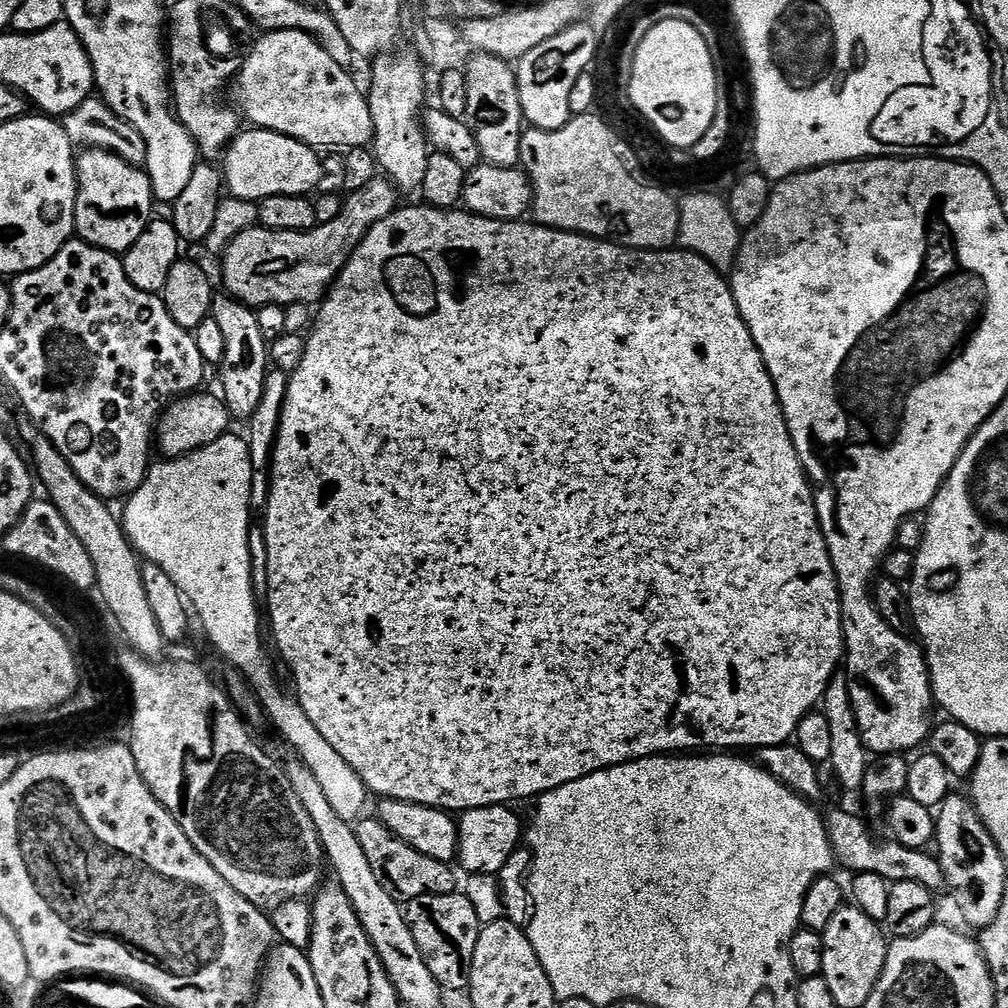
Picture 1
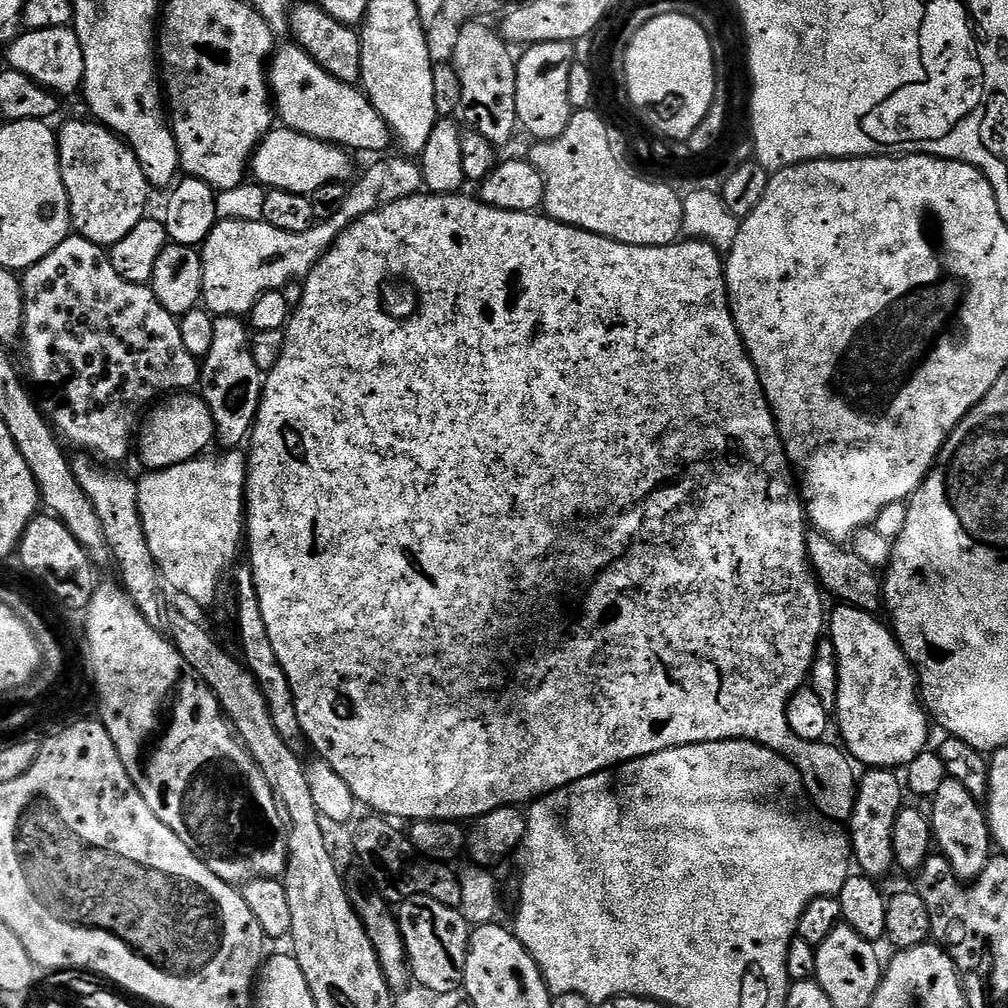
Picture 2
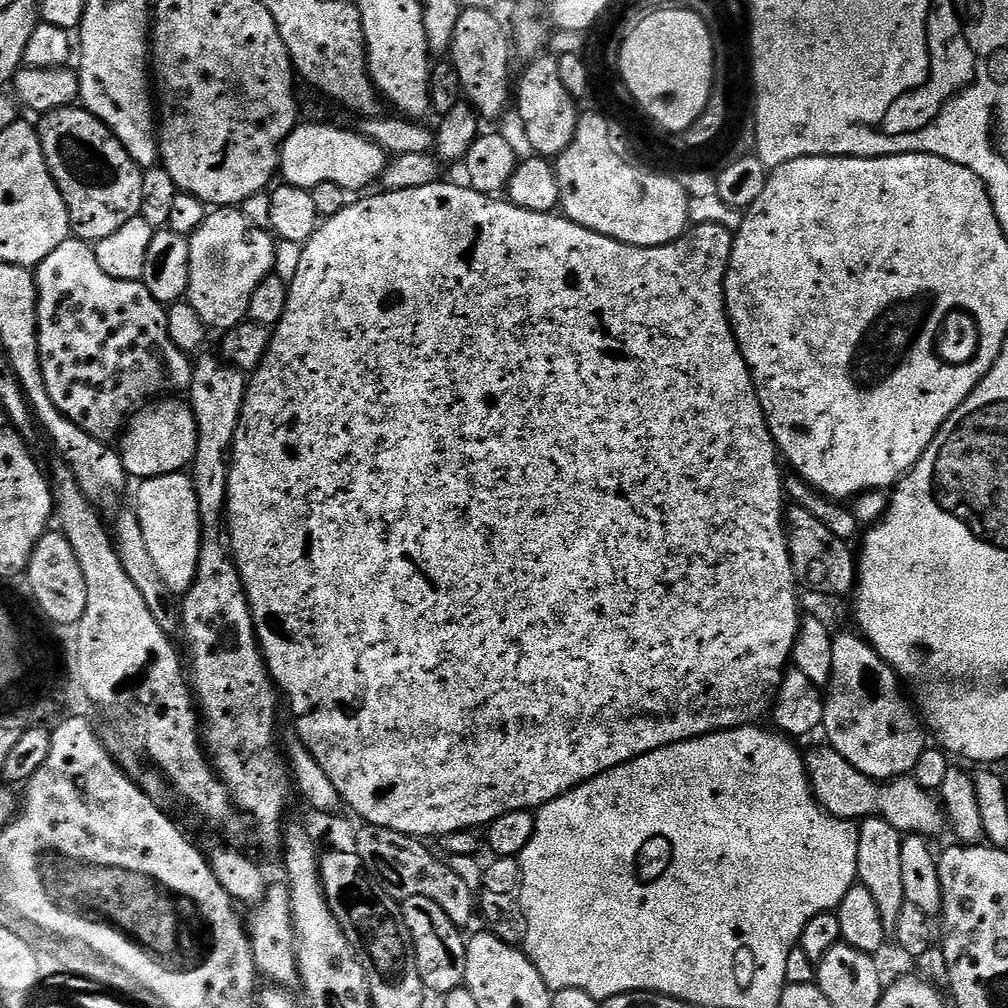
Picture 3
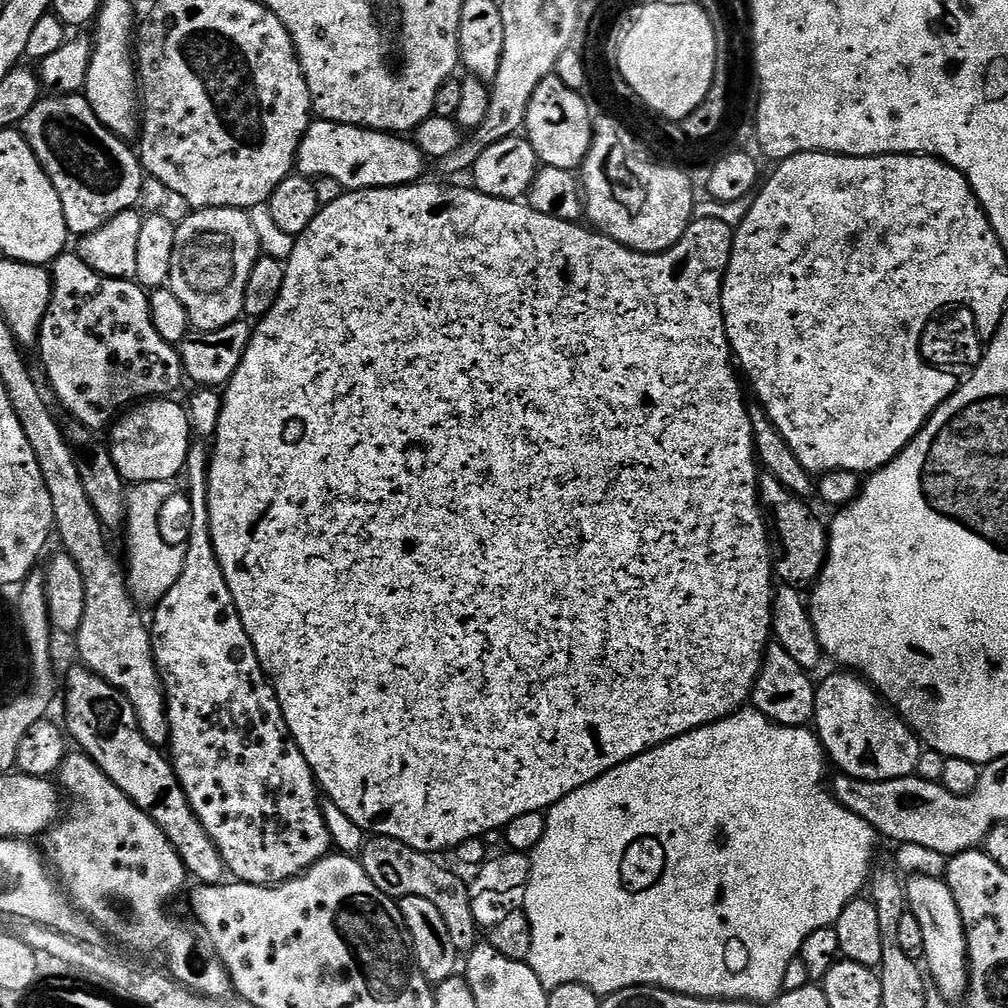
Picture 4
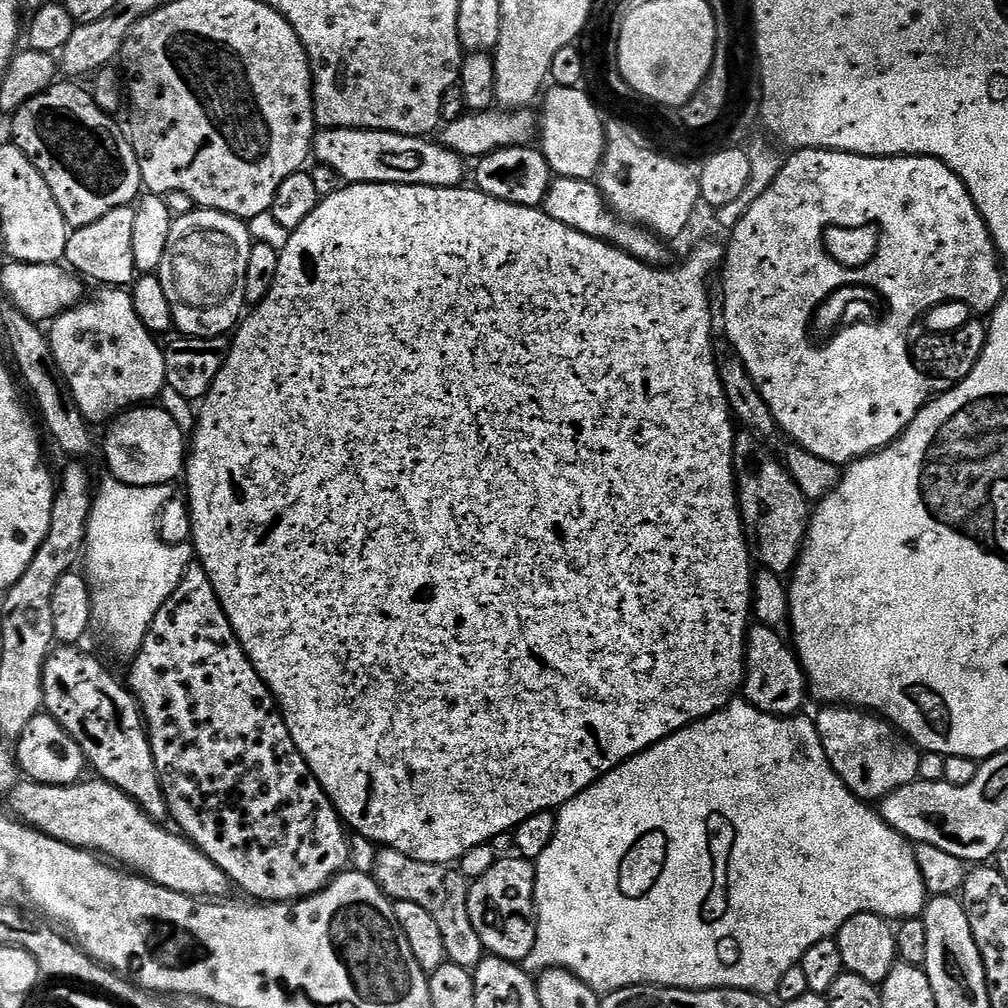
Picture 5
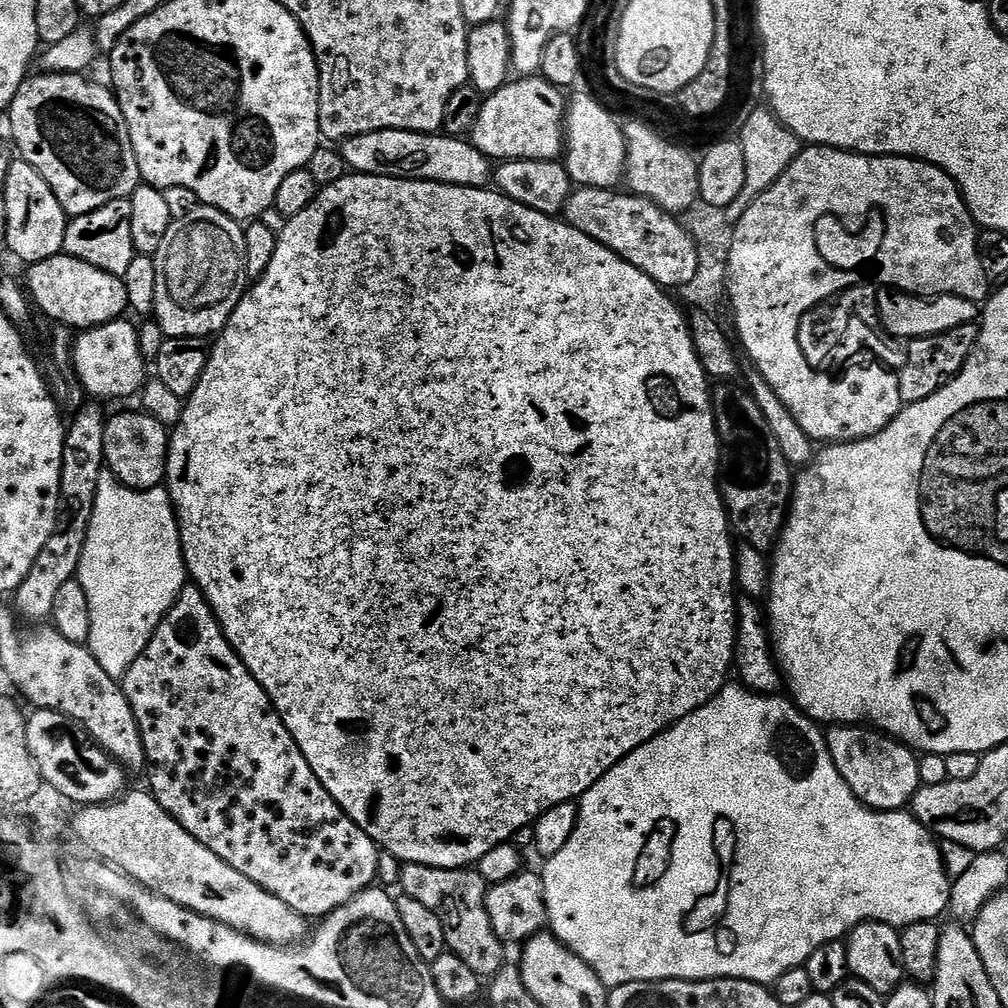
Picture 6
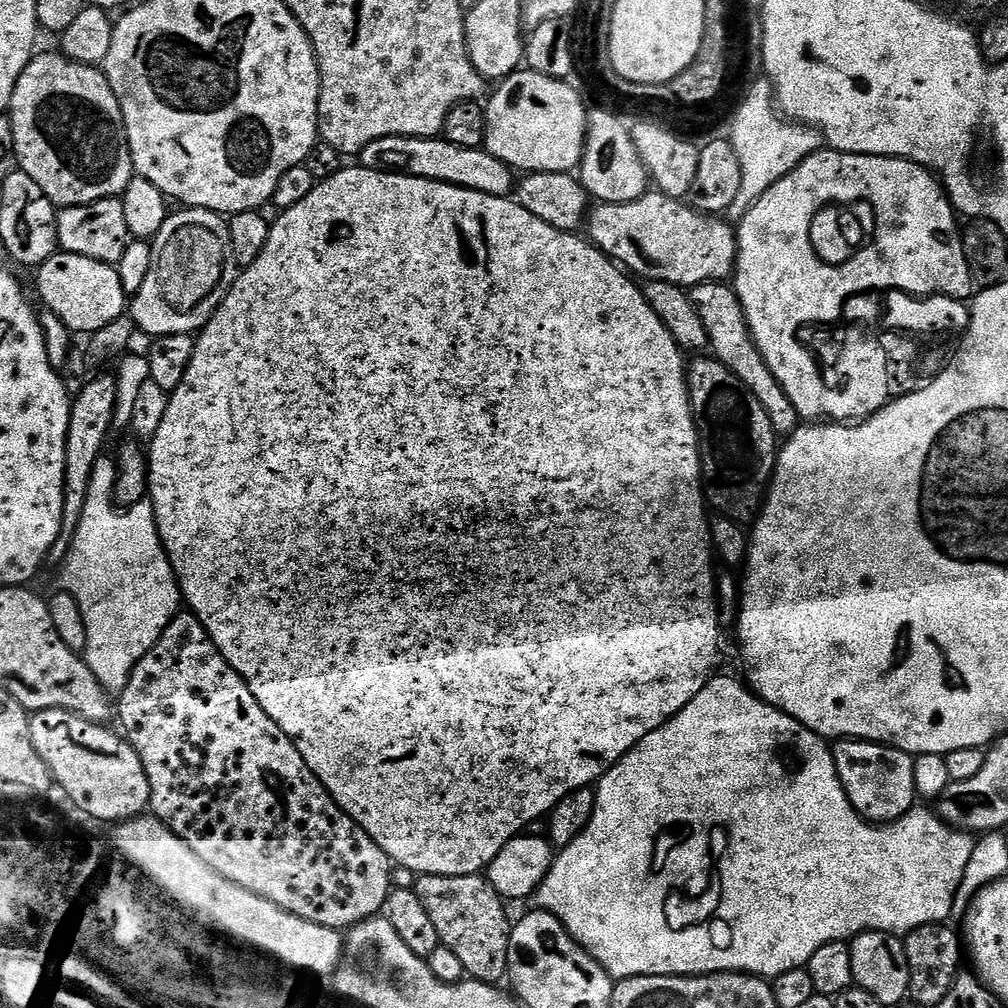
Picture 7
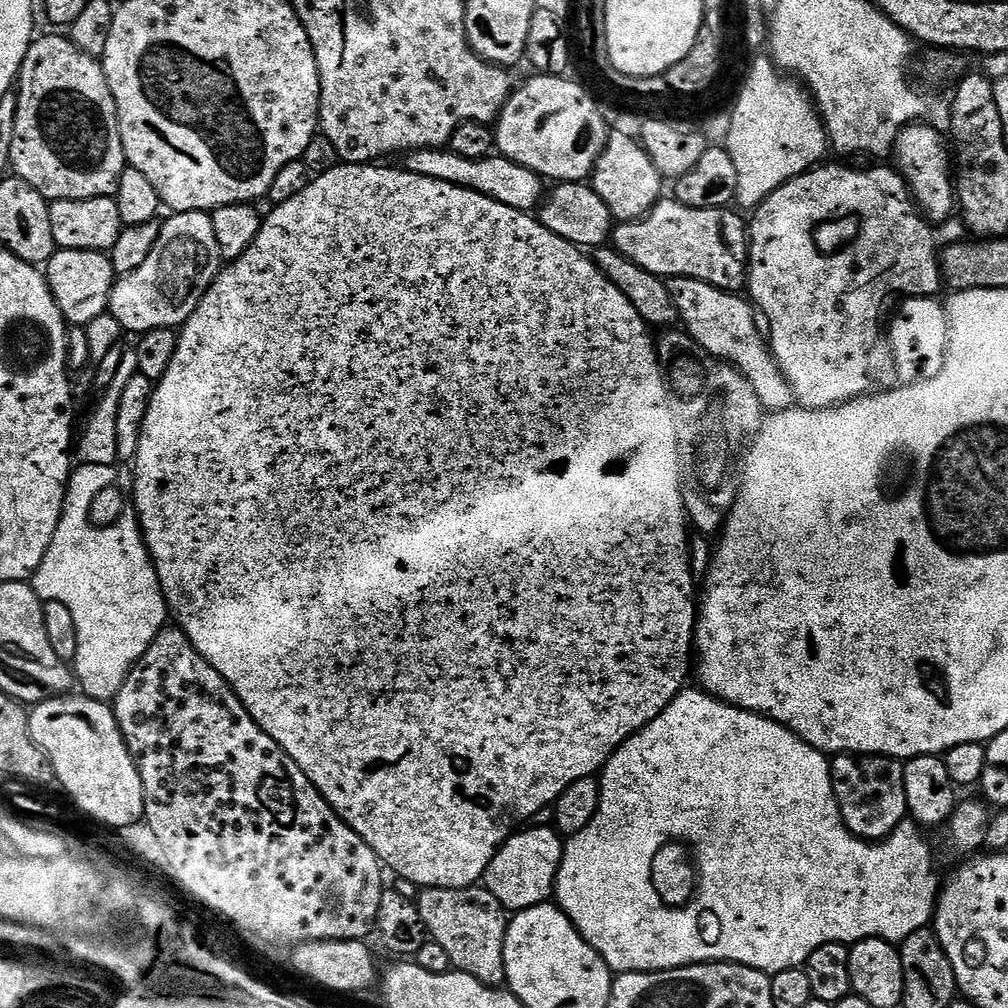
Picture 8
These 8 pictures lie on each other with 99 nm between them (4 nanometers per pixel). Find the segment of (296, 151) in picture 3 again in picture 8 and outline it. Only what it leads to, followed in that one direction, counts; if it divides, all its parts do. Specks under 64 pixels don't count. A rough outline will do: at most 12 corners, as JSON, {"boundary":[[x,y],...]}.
{"boundary":[[420,148],[403,167],[531,213],[546,192],[530,169],[489,154]]}

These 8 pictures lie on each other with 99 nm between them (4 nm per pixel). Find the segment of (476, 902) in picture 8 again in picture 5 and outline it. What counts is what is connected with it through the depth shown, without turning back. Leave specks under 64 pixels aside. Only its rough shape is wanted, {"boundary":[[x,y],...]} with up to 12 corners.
{"boundary":[[381,847],[374,879],[426,906],[448,960],[475,969],[486,949],[467,910],[470,881],[447,864]]}

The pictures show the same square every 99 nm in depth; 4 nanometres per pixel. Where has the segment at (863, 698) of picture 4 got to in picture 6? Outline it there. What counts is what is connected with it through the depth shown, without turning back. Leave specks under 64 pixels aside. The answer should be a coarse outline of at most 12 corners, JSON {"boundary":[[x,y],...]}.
{"boundary":[[832,726],[838,774],[864,805],[898,812],[922,785],[917,753],[868,726]]}

